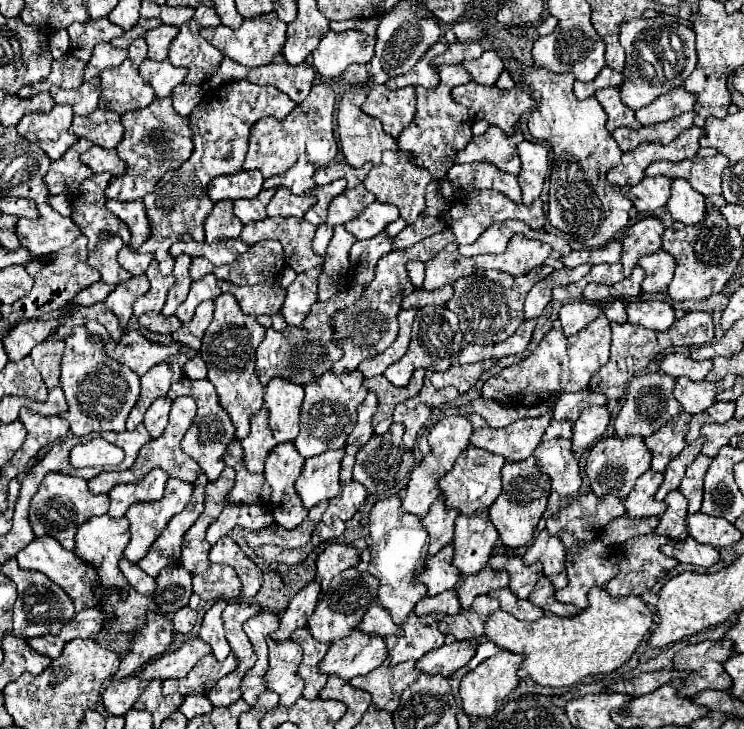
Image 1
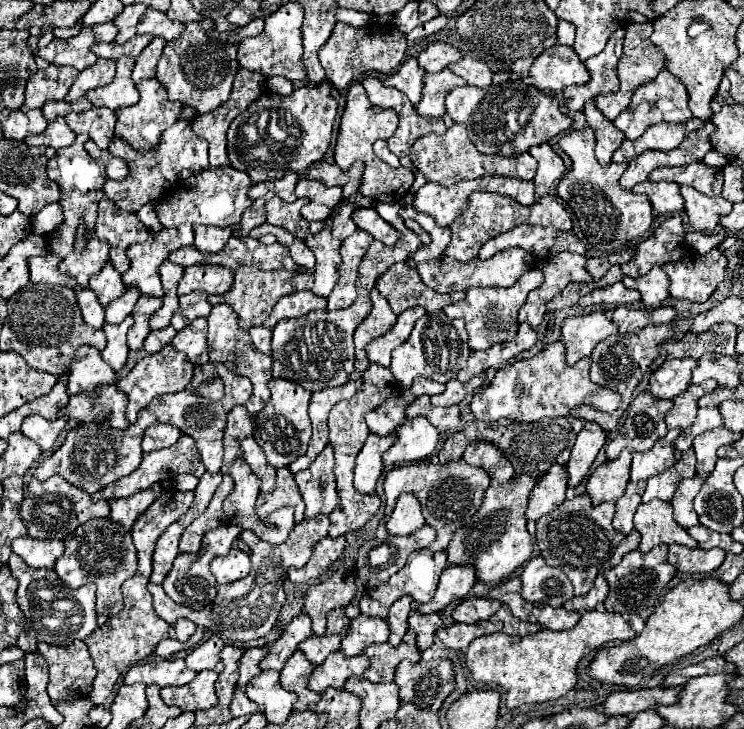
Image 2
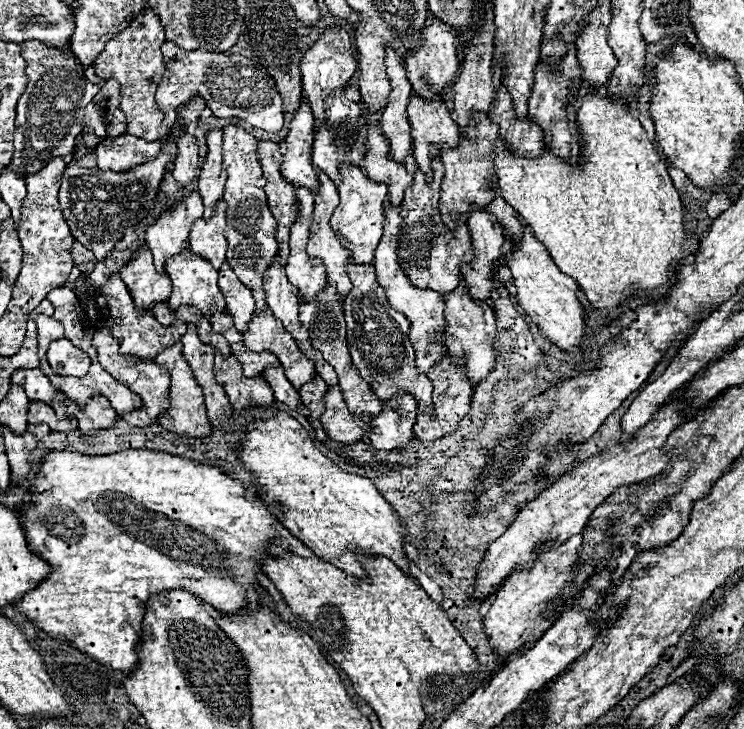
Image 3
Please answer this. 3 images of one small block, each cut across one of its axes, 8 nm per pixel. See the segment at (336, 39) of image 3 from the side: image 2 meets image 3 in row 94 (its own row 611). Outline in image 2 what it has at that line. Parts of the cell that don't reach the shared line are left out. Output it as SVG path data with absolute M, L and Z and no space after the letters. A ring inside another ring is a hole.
M340 568L330 574L326 580L312 584L306 592L304 612L312 618L314 634L322 636L326 632L326 612L334 608L344 608L352 602L356 594L356 580L354 572Z

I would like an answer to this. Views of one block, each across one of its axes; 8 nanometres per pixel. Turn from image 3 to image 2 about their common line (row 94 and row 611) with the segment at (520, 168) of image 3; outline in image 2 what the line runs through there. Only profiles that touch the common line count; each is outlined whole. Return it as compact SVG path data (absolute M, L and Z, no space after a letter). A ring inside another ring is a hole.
M586 610L578 624L568 632L540 630L530 636L510 636L504 632L476 638L466 652L466 666L474 680L506 690L506 706L516 708L532 702L546 702L564 696L576 686L576 668L590 652L608 642L626 642L636 636L634 628L616 612Z

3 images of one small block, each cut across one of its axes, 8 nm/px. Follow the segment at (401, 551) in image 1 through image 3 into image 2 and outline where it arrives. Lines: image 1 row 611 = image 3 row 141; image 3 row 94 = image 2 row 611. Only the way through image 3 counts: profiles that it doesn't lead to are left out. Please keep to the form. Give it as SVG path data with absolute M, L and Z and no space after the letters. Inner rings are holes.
M405 595L396 600L392 606L390 606L390 612L388 612L388 624L390 624L390 638L388 642L392 646L400 644L406 630L408 630L408 616L410 616L410 610L412 610L412 597Z

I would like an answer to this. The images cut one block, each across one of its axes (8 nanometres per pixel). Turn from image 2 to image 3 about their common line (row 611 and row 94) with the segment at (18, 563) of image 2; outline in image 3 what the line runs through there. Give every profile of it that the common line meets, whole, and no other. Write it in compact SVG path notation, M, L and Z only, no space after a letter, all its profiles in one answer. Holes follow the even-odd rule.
M30 40L30 48L22 50L26 58L28 84L18 100L16 108L16 134L14 156L10 168L18 176L36 174L56 156L68 156L74 150L74 140L84 128L84 108L98 94L100 86L92 84L84 76L84 68L76 58L68 58L64 52Z

